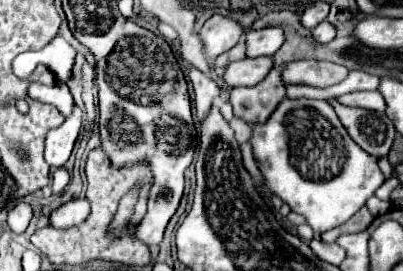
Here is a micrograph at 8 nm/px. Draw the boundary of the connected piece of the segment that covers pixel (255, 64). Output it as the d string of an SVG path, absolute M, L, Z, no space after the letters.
M259 56L259 58L245 58L239 62L231 62L225 70L223 82L227 86L255 86L261 82L273 68L273 60L269 56Z

